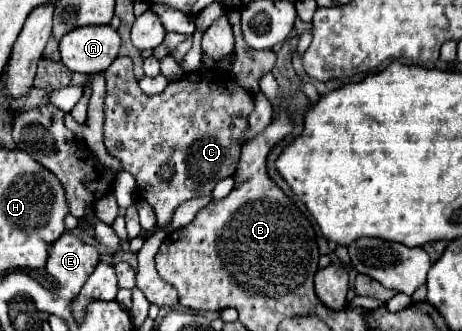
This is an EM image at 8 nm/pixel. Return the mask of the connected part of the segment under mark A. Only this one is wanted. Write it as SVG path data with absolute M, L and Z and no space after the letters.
M112 26L74 28L60 40L60 58L72 72L96 74L106 70L120 50L120 36Z

